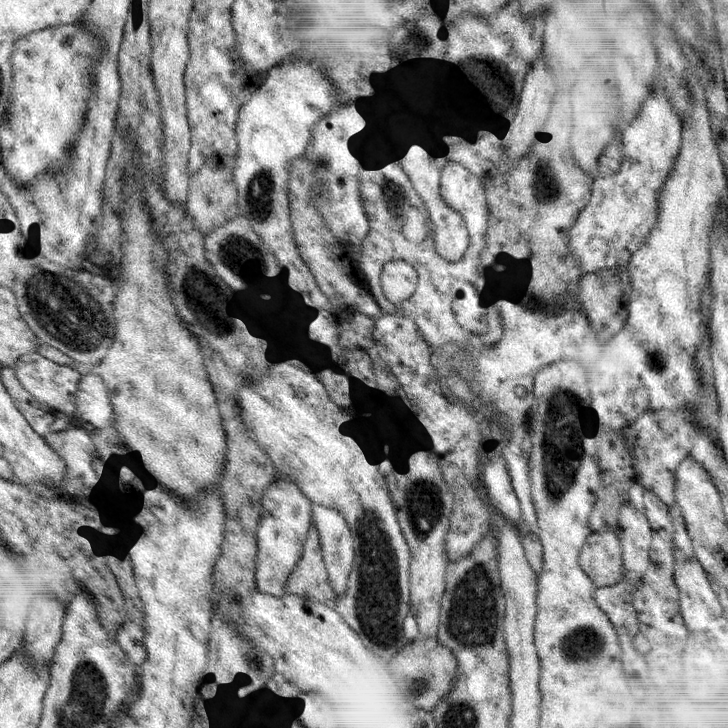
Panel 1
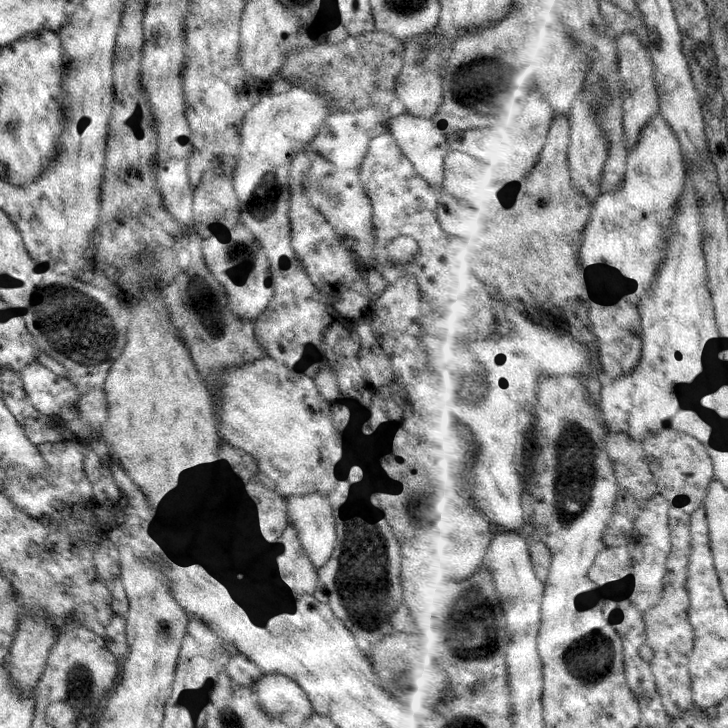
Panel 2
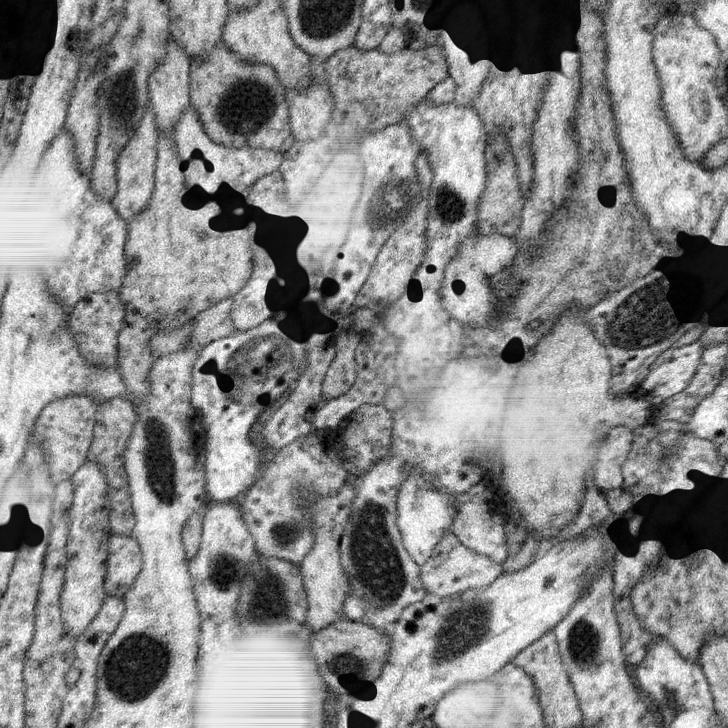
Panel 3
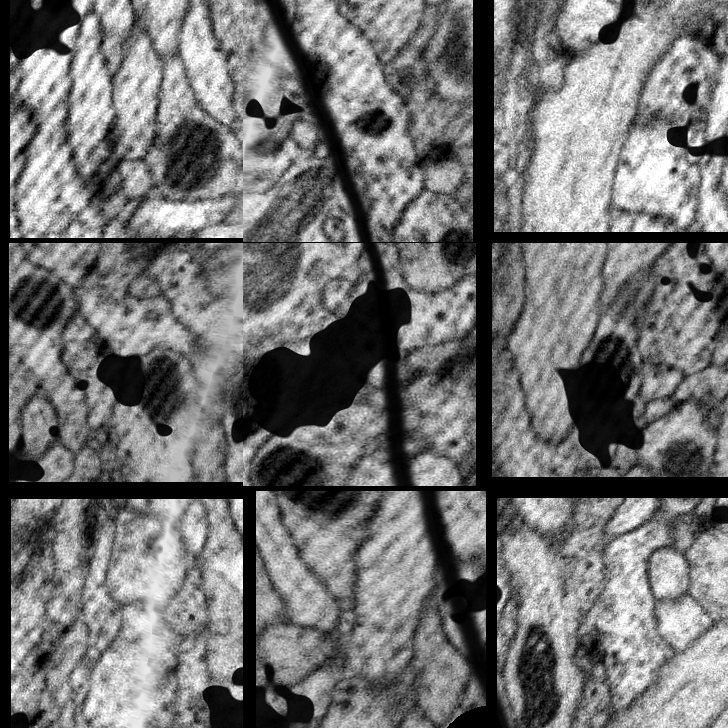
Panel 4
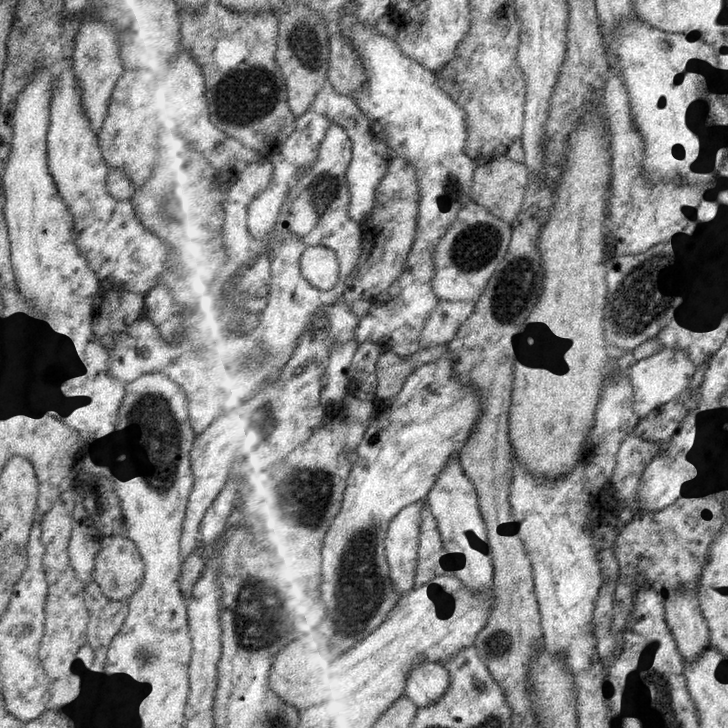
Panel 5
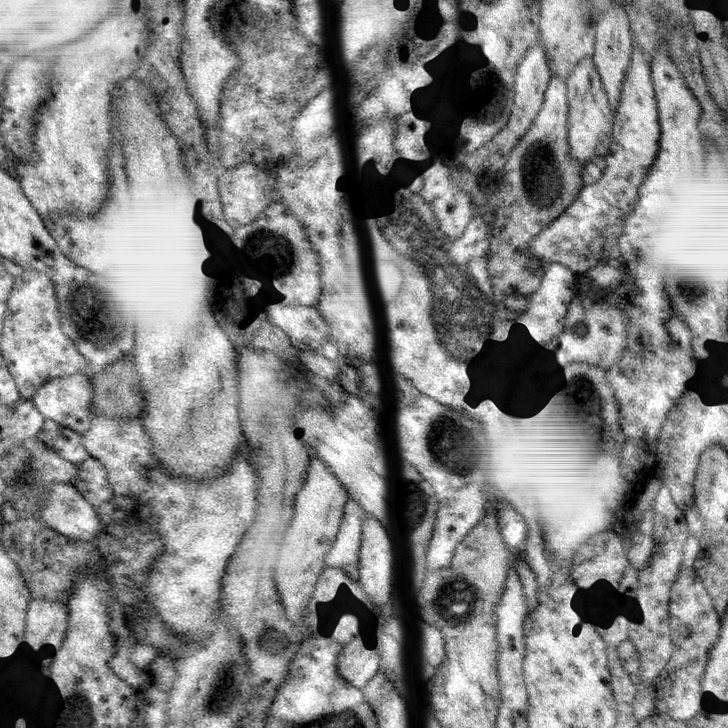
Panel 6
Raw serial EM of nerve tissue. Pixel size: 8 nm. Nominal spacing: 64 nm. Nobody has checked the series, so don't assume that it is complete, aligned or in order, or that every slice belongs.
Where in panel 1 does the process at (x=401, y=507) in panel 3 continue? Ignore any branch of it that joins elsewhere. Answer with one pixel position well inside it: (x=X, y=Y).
(x=335, y=541)

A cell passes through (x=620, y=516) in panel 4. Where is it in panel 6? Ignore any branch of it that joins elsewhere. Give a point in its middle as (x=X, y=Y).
(x=65, y=511)

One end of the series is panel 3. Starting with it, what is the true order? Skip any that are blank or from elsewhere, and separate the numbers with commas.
3, 2, 1, 5, 6, 4

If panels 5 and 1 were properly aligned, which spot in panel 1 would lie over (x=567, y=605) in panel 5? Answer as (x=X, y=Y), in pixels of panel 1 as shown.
(x=178, y=611)

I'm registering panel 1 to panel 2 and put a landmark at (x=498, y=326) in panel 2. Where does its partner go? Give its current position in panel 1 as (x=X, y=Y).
(x=496, y=324)

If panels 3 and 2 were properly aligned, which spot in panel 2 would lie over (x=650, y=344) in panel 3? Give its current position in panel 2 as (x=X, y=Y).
(x=73, y=359)

